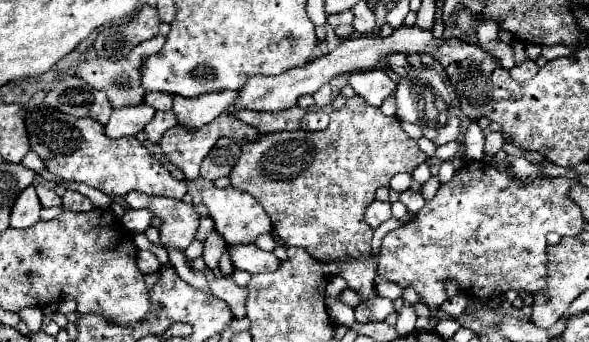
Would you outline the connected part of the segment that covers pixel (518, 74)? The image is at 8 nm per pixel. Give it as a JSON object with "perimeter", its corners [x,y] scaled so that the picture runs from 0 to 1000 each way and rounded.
{"perimeter":[[[893,175],[890,187],[873,193],[873,199],[866,205],[866,222],[869,222],[876,240],[893,240],[893,234],[907,228],[910,211],[913,211],[913,193],[910,193],[903,175]]]}

